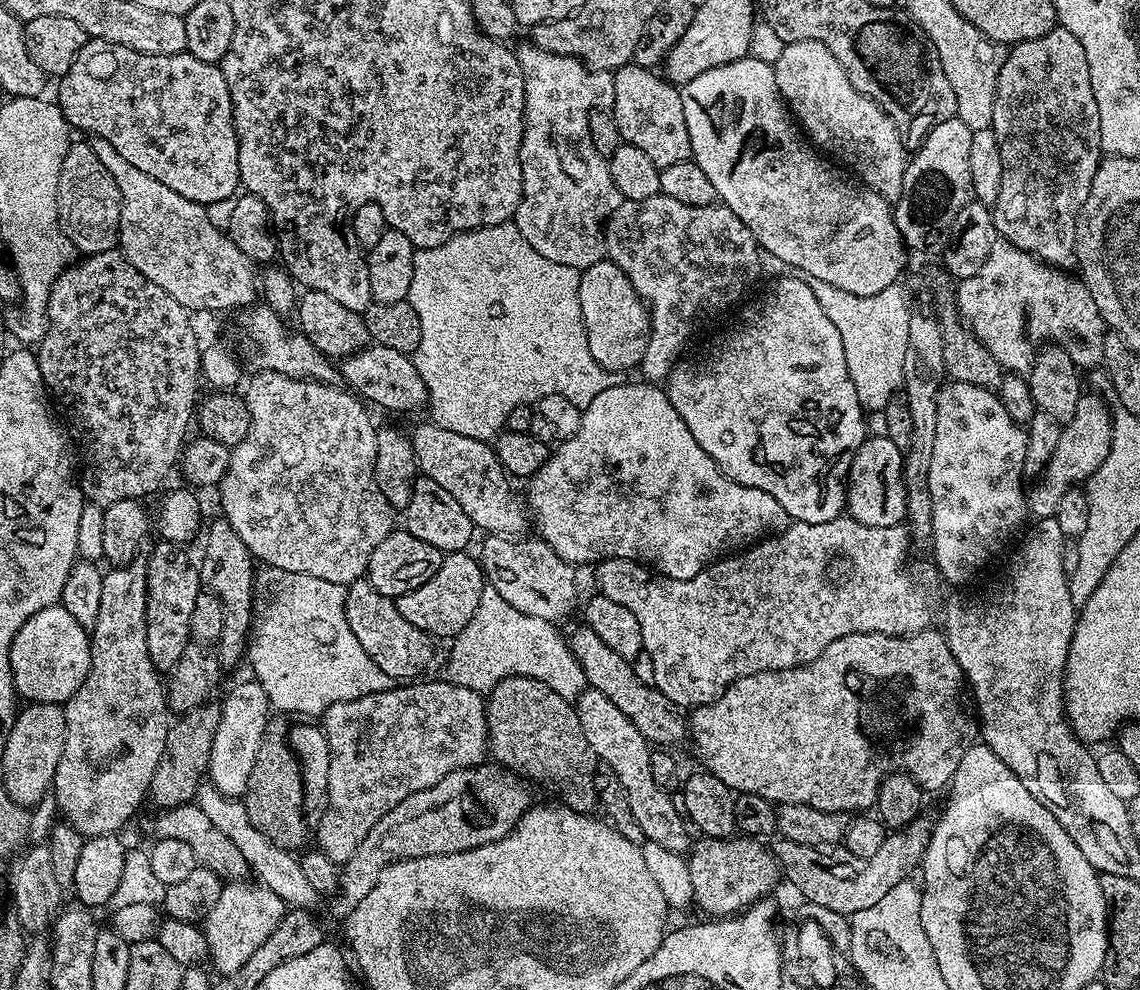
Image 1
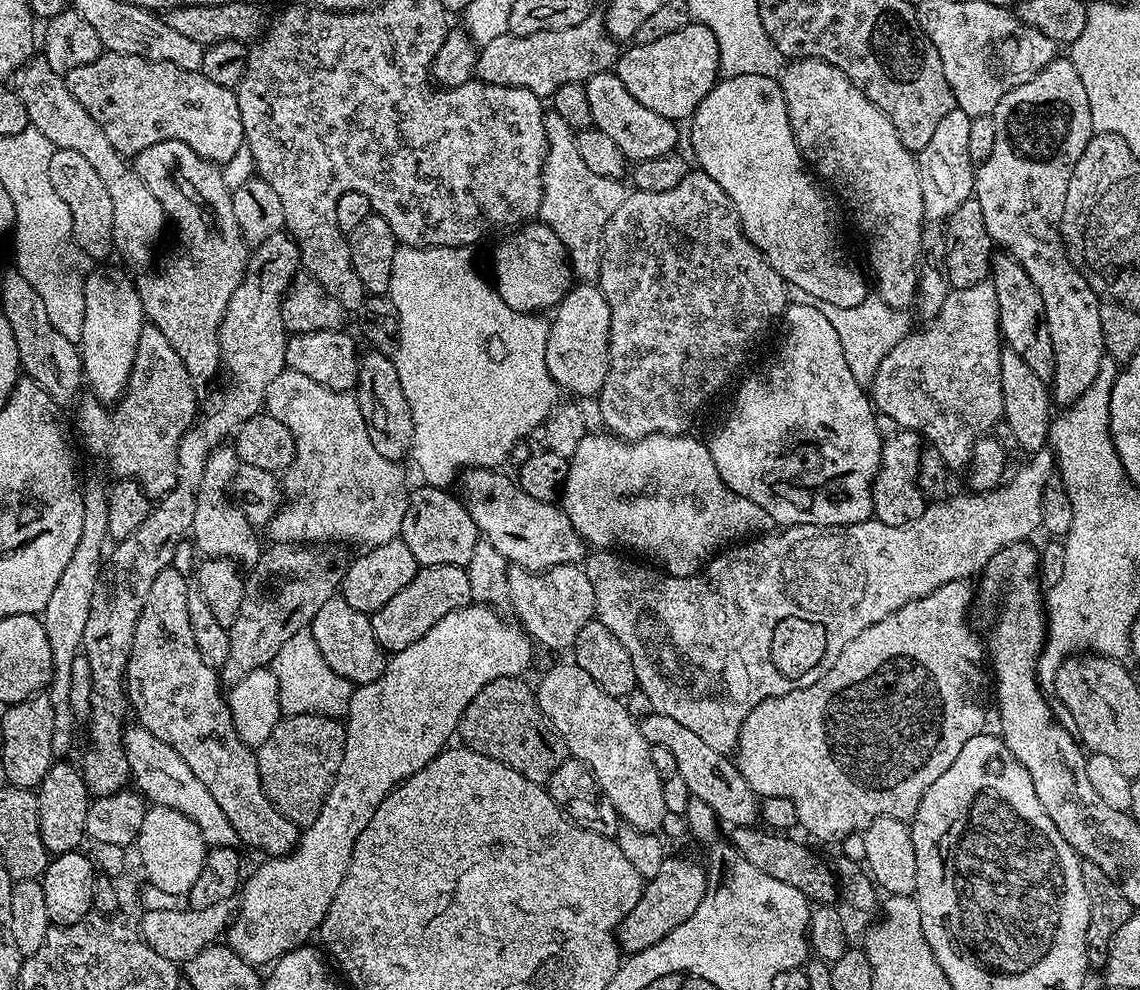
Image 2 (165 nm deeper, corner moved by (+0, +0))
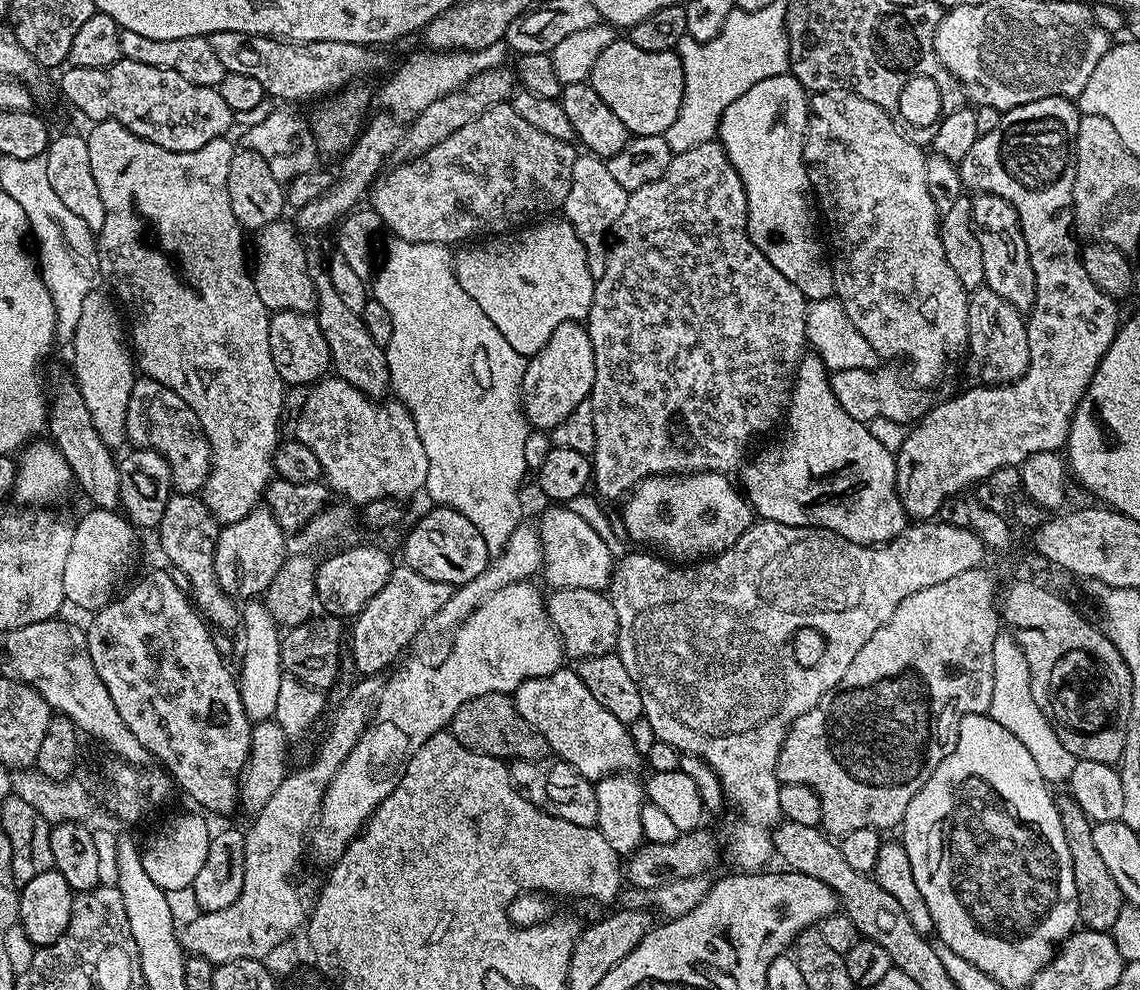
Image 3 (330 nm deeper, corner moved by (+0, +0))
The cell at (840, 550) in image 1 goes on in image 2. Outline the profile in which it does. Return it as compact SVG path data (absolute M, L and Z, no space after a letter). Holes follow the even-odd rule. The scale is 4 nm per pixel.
M1041 450L1031 458L1024 460L1022 470L1018 470L1018 474L1014 474L1014 478L1004 480L1003 483L990 489L989 492L967 494L968 496L954 497L955 495L953 495L951 498L929 503L925 507L924 513L918 518L914 518L914 522L909 524L886 526L881 520L875 518L863 520L857 524L843 524L842 526L794 524L785 527L783 530L773 531L771 534L761 534L749 539L747 542L737 543L735 546L721 551L707 561L704 567L700 571L695 572L693 576L671 576L669 572L665 572L659 567L649 566L639 559L629 558L616 550L592 550L587 553L582 567L586 578L590 578L590 586L594 586L594 602L596 603L594 616L595 619L604 623L606 628L626 646L626 652L630 654L630 662L634 662L634 674L636 675L637 685L650 698L653 713L674 718L674 722L679 722L679 724L691 730L693 734L698 734L698 738L702 738L702 742L706 742L706 746L710 746L712 749L725 754L732 754L736 751L736 743L738 742L738 734L740 733L742 722L748 716L744 712L744 698L736 696L736 692L734 692L736 688L732 688L732 692L718 692L718 690L730 690L728 688L730 684L734 686L734 680L732 682L724 680L726 674L722 670L722 666L724 666L724 650L730 646L730 644L726 644L726 642L730 642L728 634L732 634L730 626L746 626L752 620L756 620L756 606L784 606L784 614L794 614L794 622L804 623L804 628L795 629L792 626L784 626L784 650L790 648L790 652L792 652L790 666L788 666L788 662L784 662L784 672L794 672L794 676L797 676L801 670L814 670L812 674L828 672L830 666L834 666L834 662L838 662L838 654L842 654L844 647L854 638L858 638L858 634L862 634L862 630L874 626L874 622L882 622L882 618L886 618L902 606L906 606L910 602L914 602L918 598L922 598L926 594L946 586L946 582L972 578L972 575L975 577L977 574L983 573L985 566L990 562L990 558L994 558L994 554L998 554L1000 548L1027 541L1029 539L1028 535L1040 528L1042 490L1046 490L1046 482L1053 474L1053 453L1048 450Z

